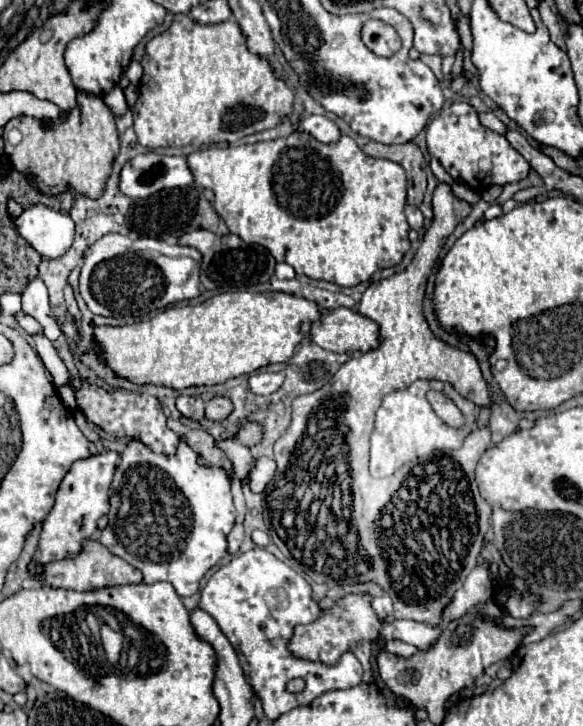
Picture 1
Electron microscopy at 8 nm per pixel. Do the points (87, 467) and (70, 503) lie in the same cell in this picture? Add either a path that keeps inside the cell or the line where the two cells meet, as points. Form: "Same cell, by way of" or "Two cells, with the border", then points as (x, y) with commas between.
Same cell, by way of (80, 486)

